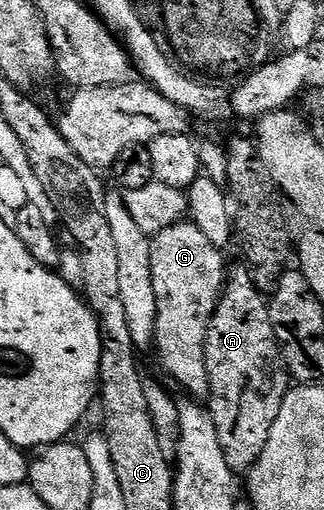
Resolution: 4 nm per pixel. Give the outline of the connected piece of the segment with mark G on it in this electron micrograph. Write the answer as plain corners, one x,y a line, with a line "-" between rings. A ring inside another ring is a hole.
188,219
150,238
150,279
154,279
154,299
158,299
154,354
169,379
177,381
192,399
204,399
208,395
204,344
208,324
224,289
224,255

